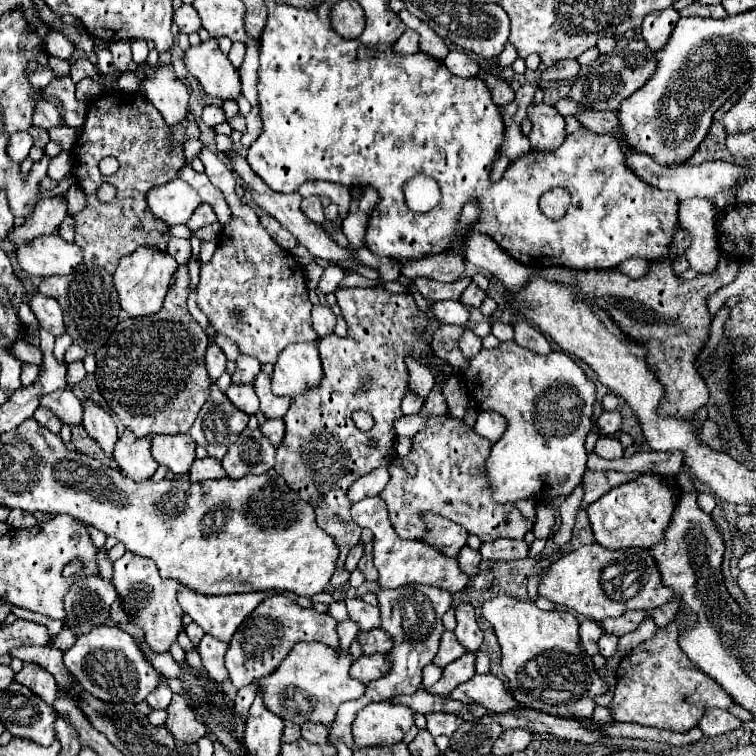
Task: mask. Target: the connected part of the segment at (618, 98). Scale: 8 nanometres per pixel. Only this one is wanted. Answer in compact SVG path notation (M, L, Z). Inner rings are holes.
M632 38L624 50L598 56L590 66L582 66L576 78L572 80L568 98L592 110L618 110L622 100L626 100L640 86L644 86L646 78L652 76L654 68L656 68L654 52L648 50L642 38ZM584 74L598 74L598 76L584 76Z

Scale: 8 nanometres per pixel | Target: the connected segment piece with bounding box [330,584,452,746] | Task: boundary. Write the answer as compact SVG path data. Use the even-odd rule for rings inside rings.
M408 584L400 586L394 590L384 590L380 588L376 592L378 598L378 608L382 612L382 630L386 630L394 638L394 646L388 656L392 660L392 670L388 676L378 678L366 686L366 692L352 702L344 702L338 710L336 722L330 728L330 738L332 740L342 740L348 746L352 746L352 734L350 726L356 718L356 712L362 710L366 704L374 700L390 700L392 696L398 694L412 694L422 686L422 668L432 662L432 658L438 652L440 646L440 636L444 632L442 626L442 616L448 612L452 604L452 596L446 590L434 588L434 586L424 586L424 584Z

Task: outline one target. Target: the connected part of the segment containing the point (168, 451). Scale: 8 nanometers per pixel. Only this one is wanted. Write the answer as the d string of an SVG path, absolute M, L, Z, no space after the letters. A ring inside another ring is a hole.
M156 434L152 440L152 456L158 464L166 466L174 474L186 474L196 460L196 444L188 434L166 436Z

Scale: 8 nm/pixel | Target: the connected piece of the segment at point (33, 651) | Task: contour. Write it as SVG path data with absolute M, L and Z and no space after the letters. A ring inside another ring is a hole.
M20 646L20 648L12 648L10 650L12 658L18 658L22 662L34 662L38 666L42 666L44 670L48 670L60 688L68 688L70 690L70 674L62 662L62 652L50 646Z

